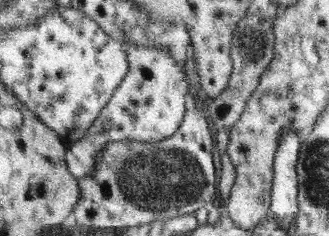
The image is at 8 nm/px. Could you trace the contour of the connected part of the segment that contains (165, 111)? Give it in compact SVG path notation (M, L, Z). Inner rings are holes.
M133 39L123 40L123 43L129 50L130 71L89 132L77 142L66 143L68 165L78 179L95 174L99 155L107 143L137 140L155 145L172 137L187 114L191 90L191 84L187 82L187 68L175 59L170 49L163 45L141 45Z

